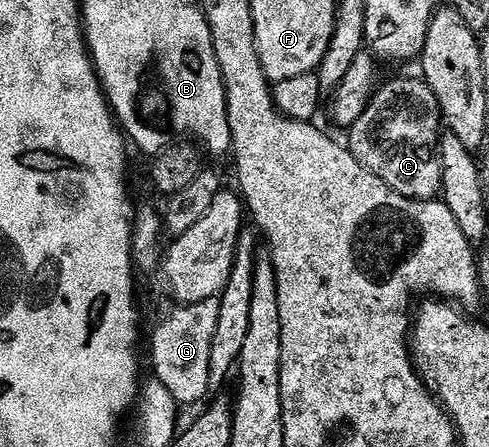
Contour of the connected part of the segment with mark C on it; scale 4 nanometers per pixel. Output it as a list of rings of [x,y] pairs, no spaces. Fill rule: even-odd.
[[[421,78],[383,82],[370,98],[365,113],[348,128],[348,146],[368,173],[380,177],[388,189],[409,199],[434,201],[442,194],[438,141],[443,130],[442,111],[432,89]],[[390,131],[402,131],[390,143]]]

